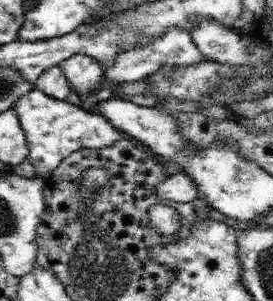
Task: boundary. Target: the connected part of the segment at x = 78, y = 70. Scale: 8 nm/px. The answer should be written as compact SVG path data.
M82 53L72 55L64 62L60 62L64 75L77 93L87 97L90 91L96 93L100 89L100 83L104 80L104 72L100 63L88 55Z

